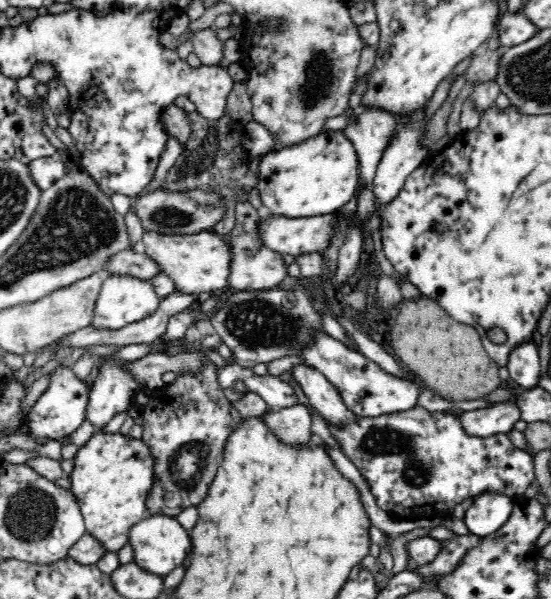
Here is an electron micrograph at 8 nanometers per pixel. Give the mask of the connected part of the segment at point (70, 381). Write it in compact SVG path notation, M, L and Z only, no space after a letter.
M71 364L56 367L49 373L49 386L42 392L26 415L26 425L32 435L58 440L64 436L77 434L77 429L86 420L88 405L88 385L72 372Z

